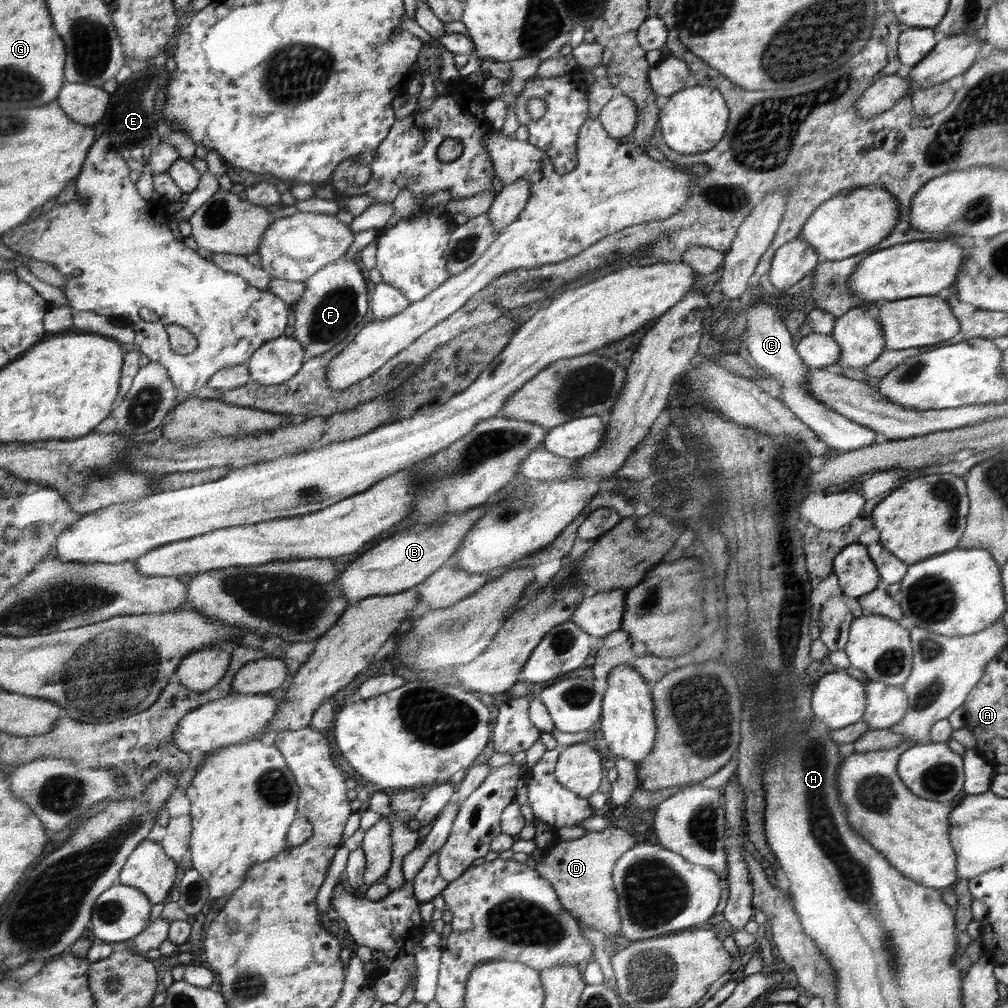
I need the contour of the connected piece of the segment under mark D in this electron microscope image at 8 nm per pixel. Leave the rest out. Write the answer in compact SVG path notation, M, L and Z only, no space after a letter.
M617 826L600 831L586 831L578 839L557 840L544 851L544 856L536 863L538 870L558 891L560 902L568 914L580 919L580 923L604 935L614 935L621 939L619 897L615 889L614 870L618 861L630 849L638 845L638 840Z

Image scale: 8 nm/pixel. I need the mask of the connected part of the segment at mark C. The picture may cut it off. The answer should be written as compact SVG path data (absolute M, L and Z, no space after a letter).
M759 302L752 305L748 310L751 316L747 317L747 330L743 334L742 346L747 346L760 369L771 374L775 380L782 384L779 397L796 415L796 418L806 424L820 438L820 441L828 444L828 447L834 452L850 452L876 444L876 436L878 435L876 431L838 414L823 402L815 399L805 389L811 367L803 361L803 358L800 358L792 341L792 335L786 329L785 323L778 317L776 307Z

